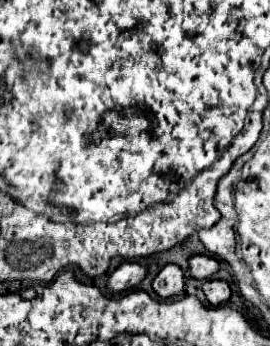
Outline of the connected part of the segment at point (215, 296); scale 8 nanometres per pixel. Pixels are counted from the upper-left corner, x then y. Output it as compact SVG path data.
M210 279L202 285L204 289L204 295L206 299L212 303L212 305L222 305L230 299L232 291L230 291L230 285L226 281L220 281L220 279Z

